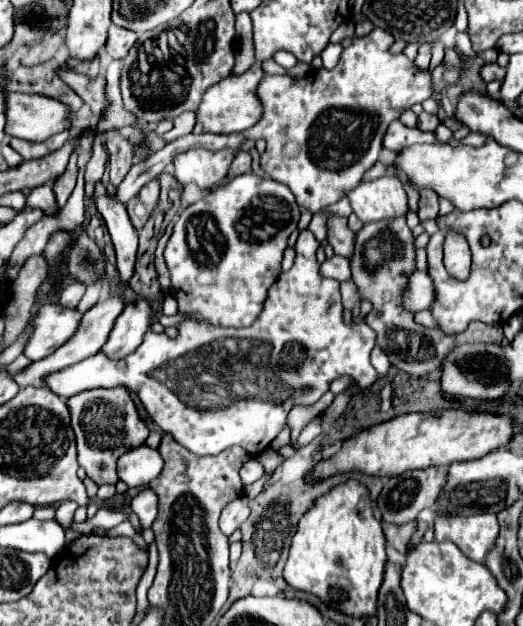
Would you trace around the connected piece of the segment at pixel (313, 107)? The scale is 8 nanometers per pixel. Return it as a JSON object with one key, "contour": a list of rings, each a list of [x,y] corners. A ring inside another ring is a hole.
{"contour":[[[373,29],[367,37],[353,37],[353,45],[343,49],[343,55],[337,63],[335,69],[327,71],[327,69],[317,69],[311,71],[307,77],[303,79],[293,79],[289,75],[265,75],[261,85],[259,85],[259,97],[263,103],[263,117],[261,121],[243,131],[243,133],[233,133],[233,135],[213,135],[213,133],[203,133],[203,135],[185,135],[179,137],[171,143],[167,143],[161,151],[153,153],[149,159],[137,163],[131,167],[131,171],[127,173],[127,177],[123,179],[123,183],[117,187],[115,193],[115,201],[119,203],[127,203],[129,199],[133,199],[139,189],[151,181],[157,179],[159,173],[175,159],[175,155],[185,153],[189,149],[221,149],[221,147],[233,147],[237,151],[237,147],[241,145],[243,139],[265,139],[266,149],[261,154],[261,167],[265,173],[287,185],[297,203],[305,209],[309,209],[311,213],[317,213],[319,209],[337,203],[345,191],[353,189],[357,183],[361,183],[363,175],[367,169],[373,167],[373,163],[379,157],[381,151],[381,139],[383,133],[387,129],[387,125],[393,119],[399,119],[399,115],[407,109],[411,109],[415,103],[423,103],[425,99],[431,97],[431,75],[427,71],[417,71],[413,67],[413,61],[409,61],[405,55],[391,55],[389,53],[389,45],[393,43],[393,35],[385,33],[383,29]]]}

